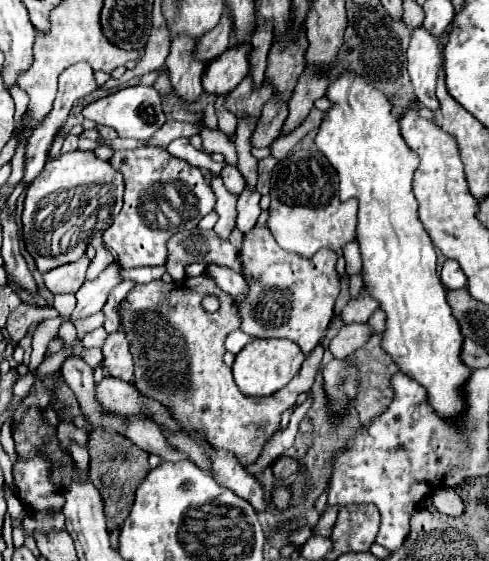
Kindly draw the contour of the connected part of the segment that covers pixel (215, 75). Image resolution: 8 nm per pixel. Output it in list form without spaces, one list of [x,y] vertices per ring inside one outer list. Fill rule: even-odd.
[[[243,42],[227,48],[223,56],[211,60],[203,74],[203,88],[217,96],[231,92],[231,88],[235,88],[249,74],[249,52],[251,44]]]

